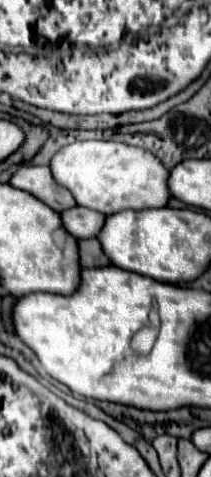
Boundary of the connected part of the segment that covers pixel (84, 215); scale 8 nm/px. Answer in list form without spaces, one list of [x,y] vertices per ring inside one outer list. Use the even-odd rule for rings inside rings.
[[[74,207],[62,213],[62,221],[66,225],[66,231],[70,231],[74,237],[92,239],[92,237],[98,237],[98,231],[102,229],[106,215],[84,207]]]

